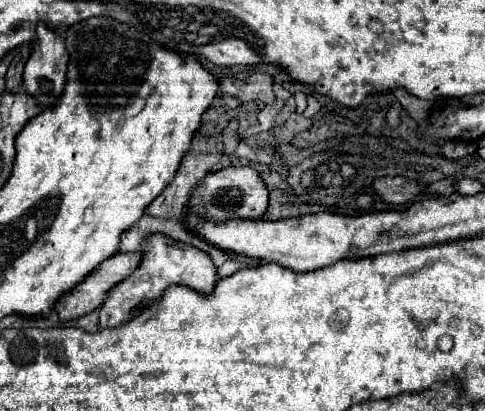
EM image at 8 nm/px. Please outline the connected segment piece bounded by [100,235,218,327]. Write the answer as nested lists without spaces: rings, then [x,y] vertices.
[[[150,235],[142,243],[140,267],[126,281],[116,285],[100,307],[100,327],[118,327],[128,323],[132,319],[134,309],[138,309],[146,301],[148,305],[158,301],[158,297],[162,297],[170,285],[184,285],[202,295],[210,295],[214,291],[216,281],[216,267],[204,251],[184,243],[176,243],[166,235]]]

